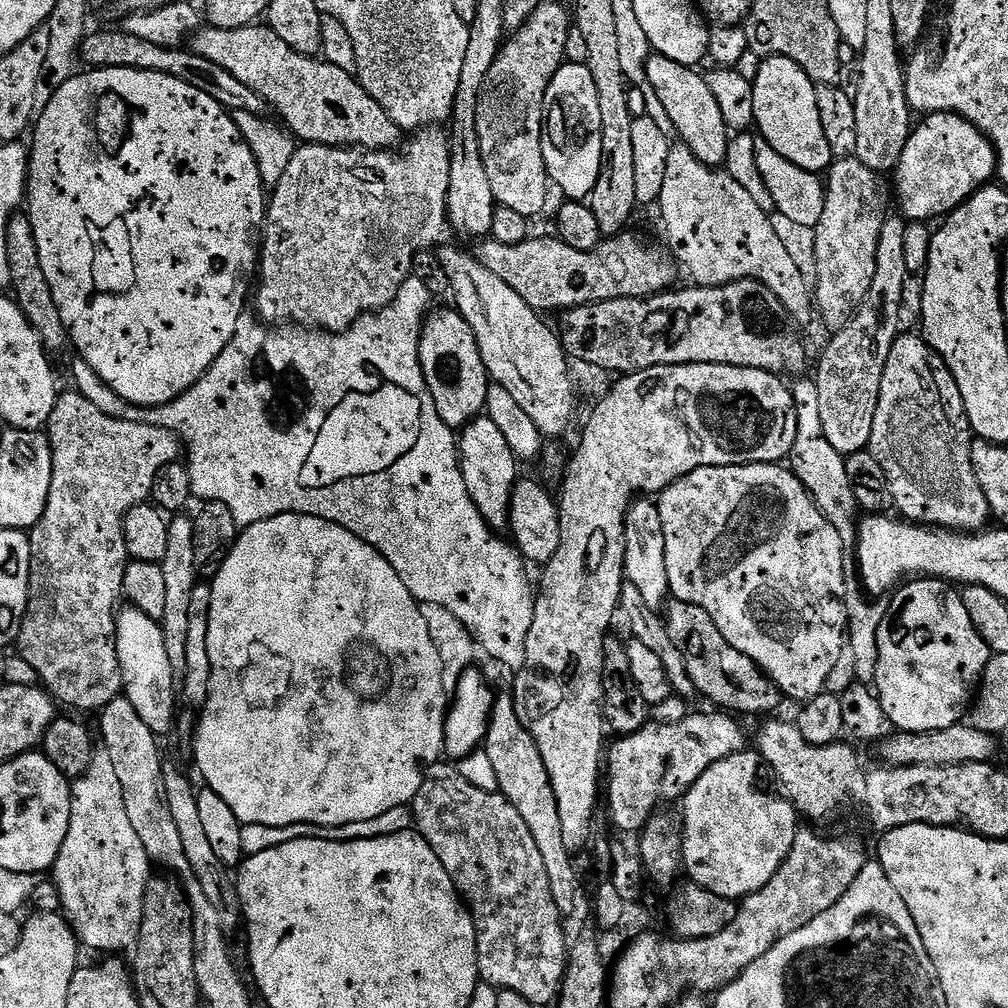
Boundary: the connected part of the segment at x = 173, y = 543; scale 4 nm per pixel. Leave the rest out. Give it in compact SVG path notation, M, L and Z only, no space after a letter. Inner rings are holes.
M176 514L168 520L166 554L162 565L166 578L166 608L160 619L162 638L166 642L168 664L172 668L173 681L184 679L186 670L186 629L189 617L190 594L198 582L196 563L194 562L194 526L193 517L188 514Z

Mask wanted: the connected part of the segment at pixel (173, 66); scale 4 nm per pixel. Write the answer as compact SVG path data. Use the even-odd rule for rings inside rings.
M123 30L94 32L85 35L79 48L80 60L83 63L88 63L85 65L89 69L141 68L147 72L161 72L170 78L178 78L182 82L186 82L186 86L194 86L194 90L202 90L202 94L210 94L210 98L214 98L214 102L218 102L222 107L231 110L233 113L254 112L264 114L269 111L266 101L258 94L254 94L254 90L250 90L250 86L238 82L238 78L234 78L234 74L222 70L222 66L207 61L197 52L187 50L182 46L164 47L155 45L143 38L136 38L133 34L128 34Z

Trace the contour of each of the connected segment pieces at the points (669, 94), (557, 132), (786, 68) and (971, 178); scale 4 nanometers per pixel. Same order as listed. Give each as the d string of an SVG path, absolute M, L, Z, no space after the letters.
M654 54L646 62L646 78L652 87L651 92L658 94L658 102L662 102L666 114L670 114L670 122L674 122L679 143L685 144L694 158L703 164L720 166L724 164L728 153L730 131L723 121L721 107L713 91L705 77L696 71L695 67L679 64L659 54Z
M563 63L558 70L558 74L554 74L554 78L550 82L550 86L546 90L546 98L544 99L544 125L542 126L542 158L546 162L546 170L548 171L549 181L553 185L556 184L565 193L563 194L569 200L587 201L594 190L594 182L598 182L598 170L602 166L602 114L598 107L598 89L594 86L594 78L590 74L587 64L570 64Z
M770 56L759 61L760 69L752 80L754 128L759 139L770 142L782 158L817 174L827 173L834 163L832 141L826 120L820 117L820 100L816 97L817 85L790 58Z
M934 112L913 127L908 135L906 150L894 170L896 176L896 200L900 203L899 215L908 222L932 222L935 216L947 217L959 204L969 200L976 191L996 176L996 151L994 146L968 120L953 112Z

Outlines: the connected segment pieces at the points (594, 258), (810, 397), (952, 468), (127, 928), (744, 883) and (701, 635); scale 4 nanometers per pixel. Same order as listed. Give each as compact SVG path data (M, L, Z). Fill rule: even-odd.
M632 230L601 239L599 246L589 252L574 250L574 246L566 246L559 238L549 236L540 236L537 240L529 238L517 244L503 244L488 238L481 243L485 244L481 246L480 252L478 251L478 259L486 266L486 270L498 274L498 278L502 278L502 282L506 282L510 290L515 290L521 296L526 306L538 313L556 314L561 310L577 308L583 304L594 305L603 300L631 300L657 296L659 292L669 291L677 283L676 257L663 243L647 244L646 241L639 240Z
M815 379L800 380L791 385L794 406L798 414L798 432L794 438L794 446L790 457L790 470L806 486L812 501L820 507L822 514L838 530L845 549L852 550L856 546L858 531L858 509L852 498L852 487L844 476L845 457L840 455L830 442L826 442L822 430L822 414L818 410L818 386Z
M923 335L897 336L890 358L886 358L886 370L882 370L882 390L878 394L878 410L874 414L874 430L867 451L872 452L874 458L878 458L878 466L886 470L892 504L903 519L921 526L963 530L969 534L987 525L984 523L990 520L990 513L986 494L982 494L982 486L978 486L972 469L973 439L958 382L946 379L940 357Z
M104 750L93 755L90 766L75 777L71 785L70 826L66 830L62 850L58 850L56 863L50 869L50 876L56 881L62 915L67 920L68 927L75 932L77 941L83 947L85 944L88 948L108 952L104 954L120 954L116 952L123 948L131 949L137 943L145 885L150 879L150 861L129 821L129 815L126 814L121 783L118 782L117 772Z
M758 751L736 752L714 762L682 798L683 871L688 871L691 883L733 902L762 890L774 878L798 831L795 805L783 795L771 796L760 789L760 768Z
M675 598L669 599L666 604L666 623L668 633L682 650L682 662L686 662L686 674L690 674L690 682L694 682L697 693L701 697L713 700L715 707L727 710L732 714L745 712L748 716L760 716L763 712L772 714L782 701L782 693L768 676L768 673L756 663L746 658L726 638L722 638L722 630L714 626L714 618L702 610L702 606L694 606L690 602L682 602Z

